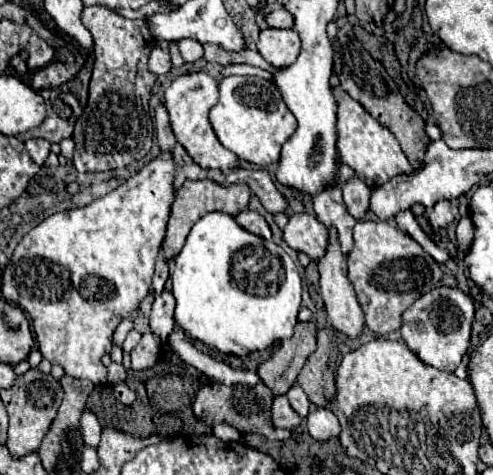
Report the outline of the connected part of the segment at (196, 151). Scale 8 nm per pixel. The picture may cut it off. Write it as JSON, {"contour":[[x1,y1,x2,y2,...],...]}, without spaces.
{"contour":[[193,72,193,74,183,74,177,76,175,80,171,80,169,88,165,90,165,108,169,112,169,124,171,130,177,138,177,142,189,152,189,156,201,166,201,168,219,168,223,172,233,170,237,164,237,156,223,148,223,144,217,140,207,114,211,110,211,106,217,104,219,92,217,92,217,82,205,74,205,72]]}

